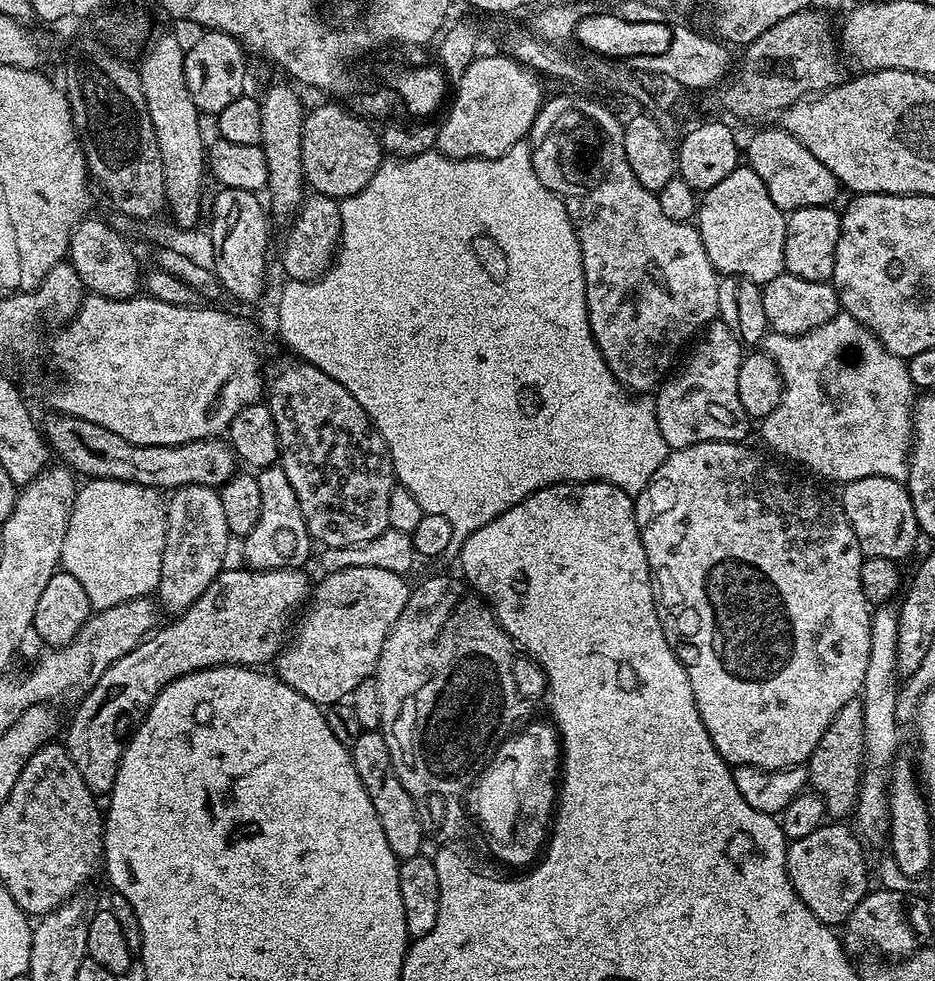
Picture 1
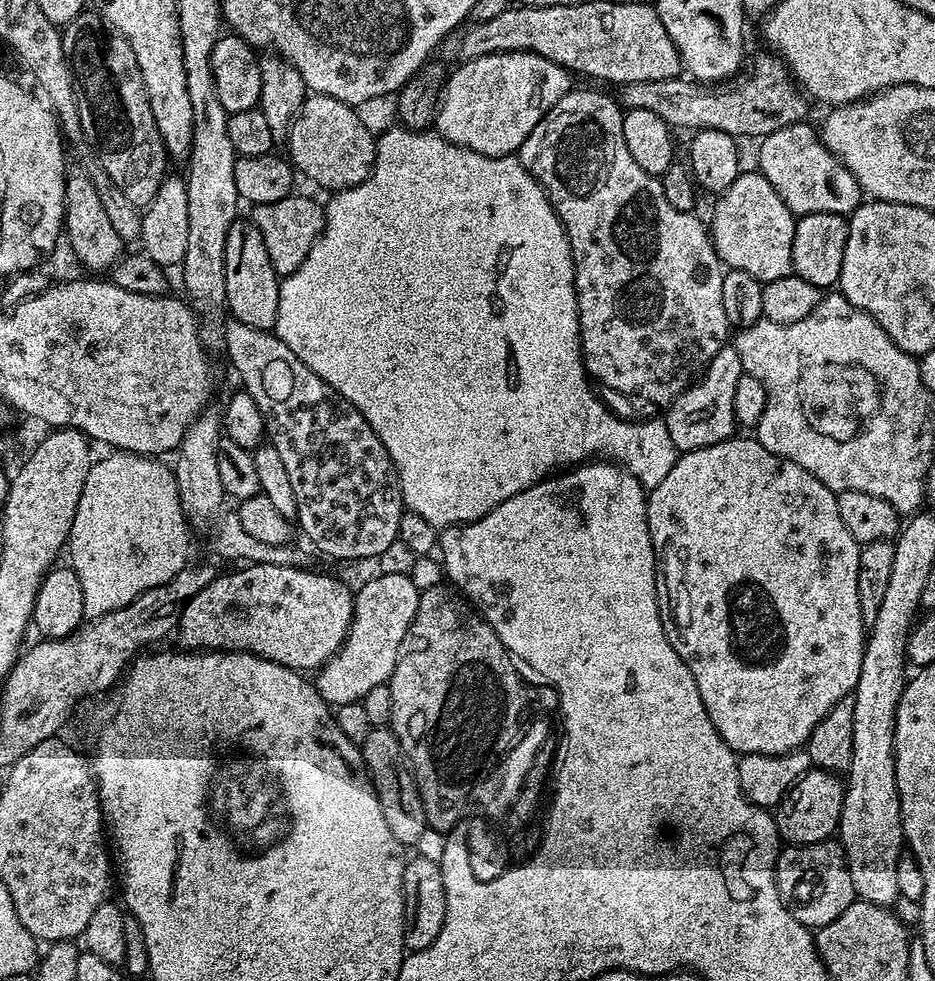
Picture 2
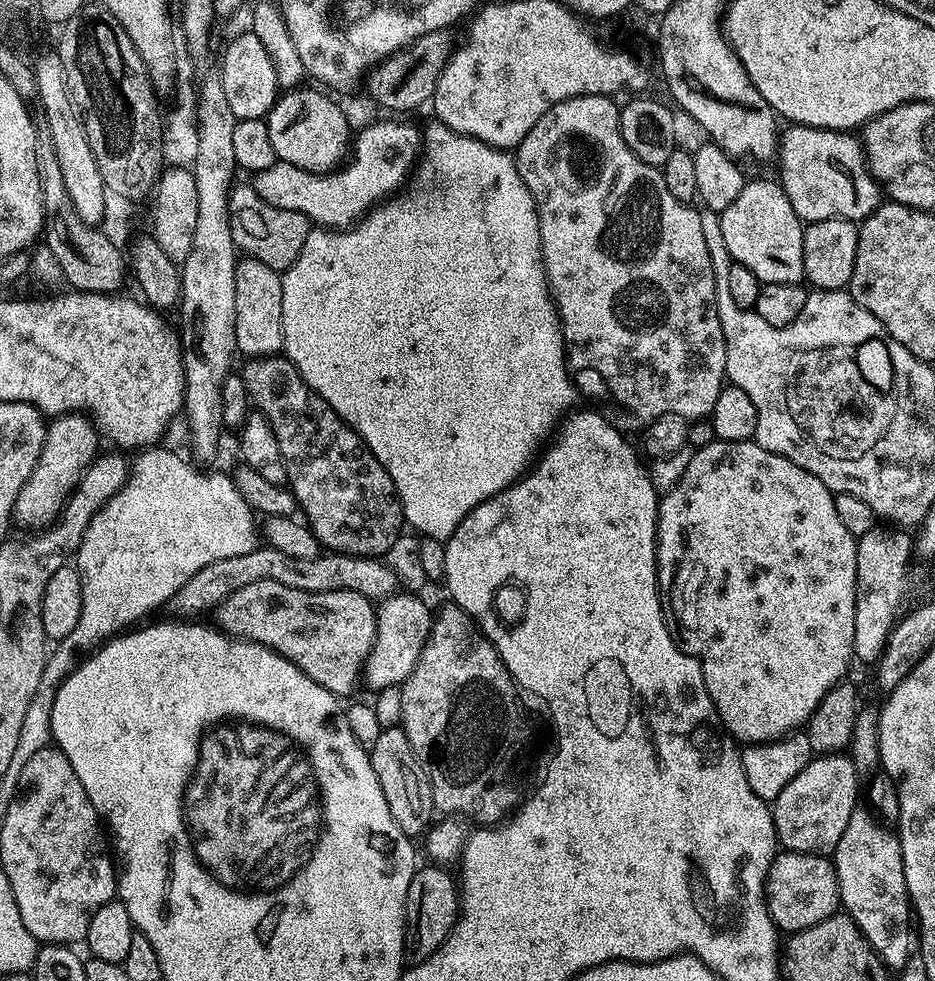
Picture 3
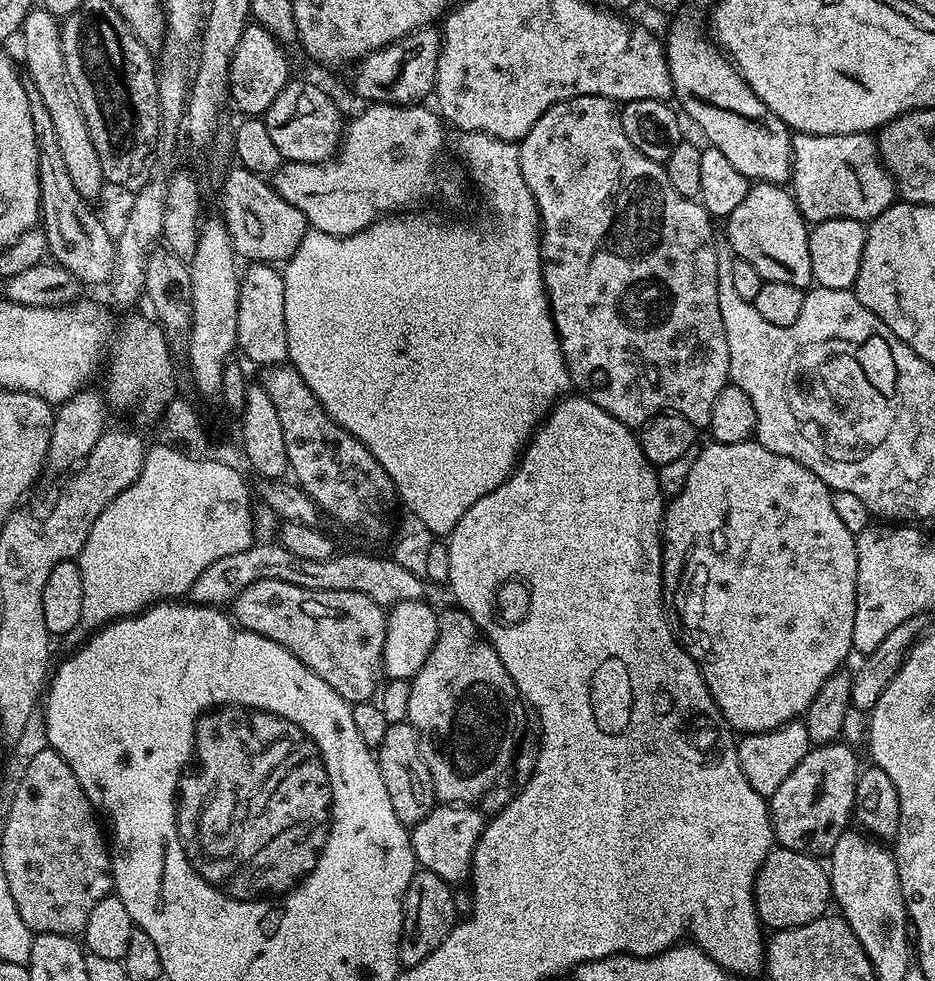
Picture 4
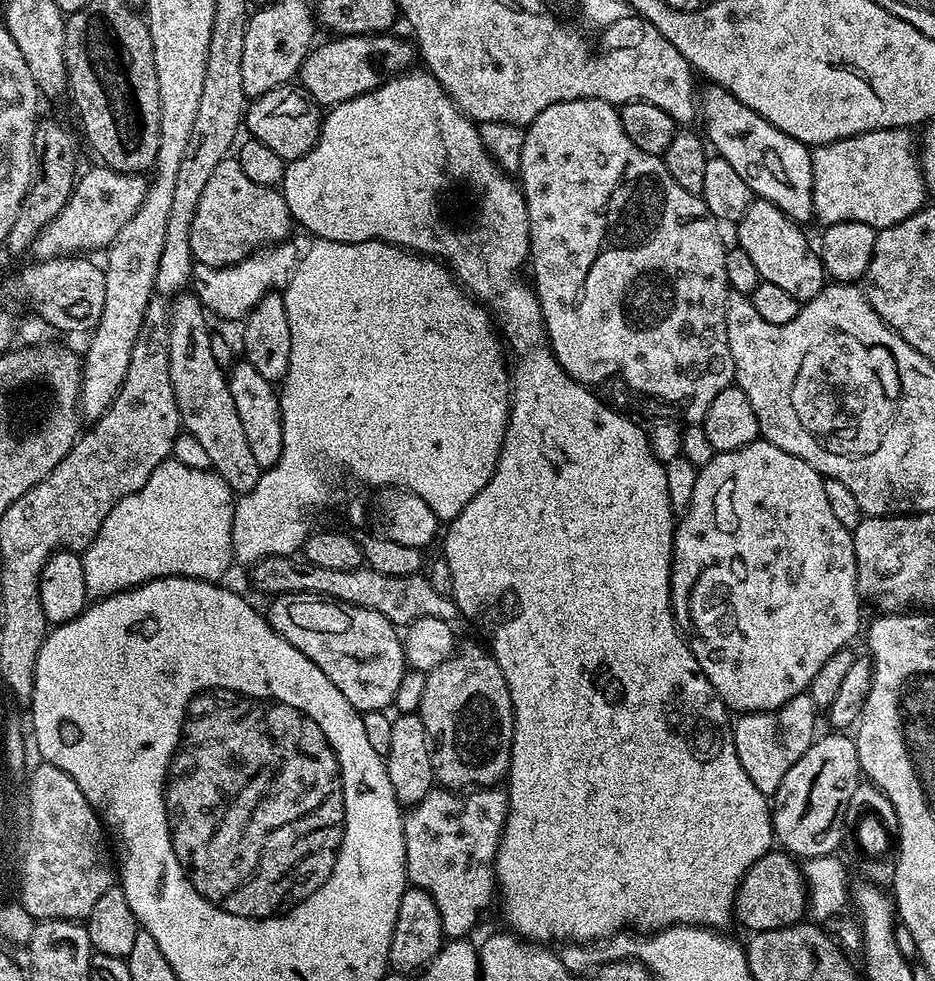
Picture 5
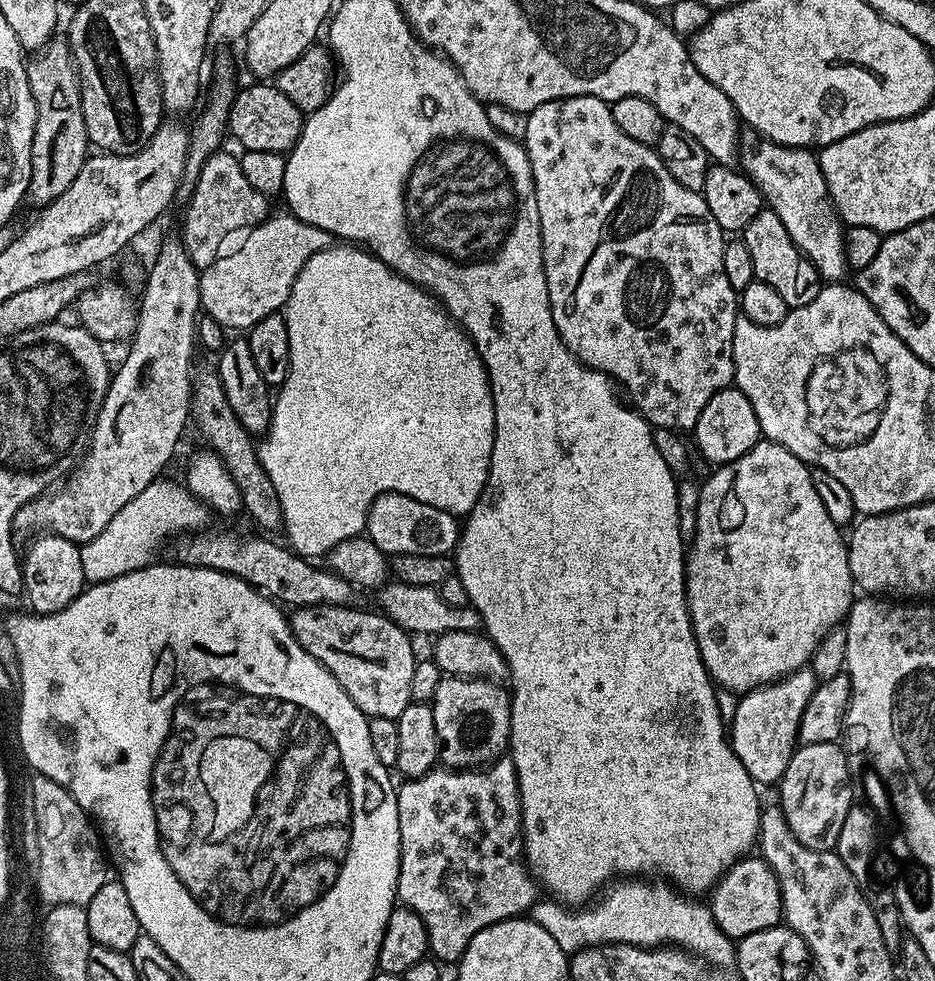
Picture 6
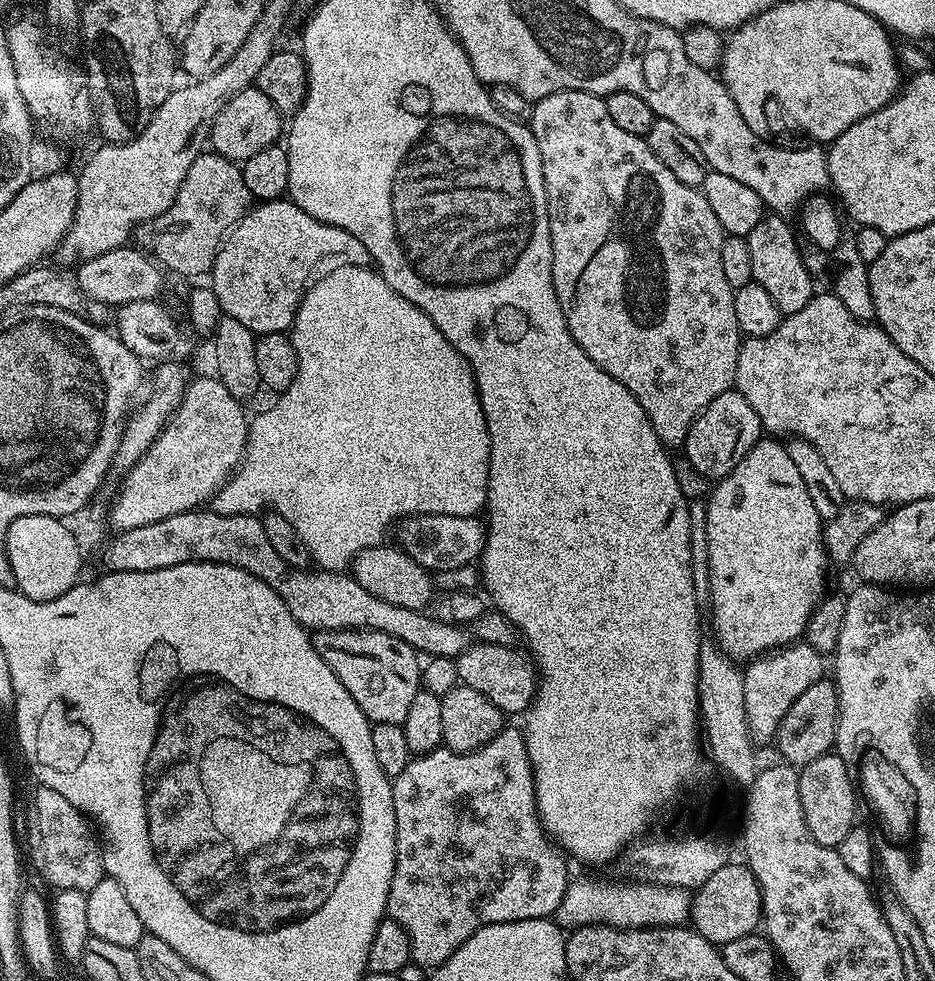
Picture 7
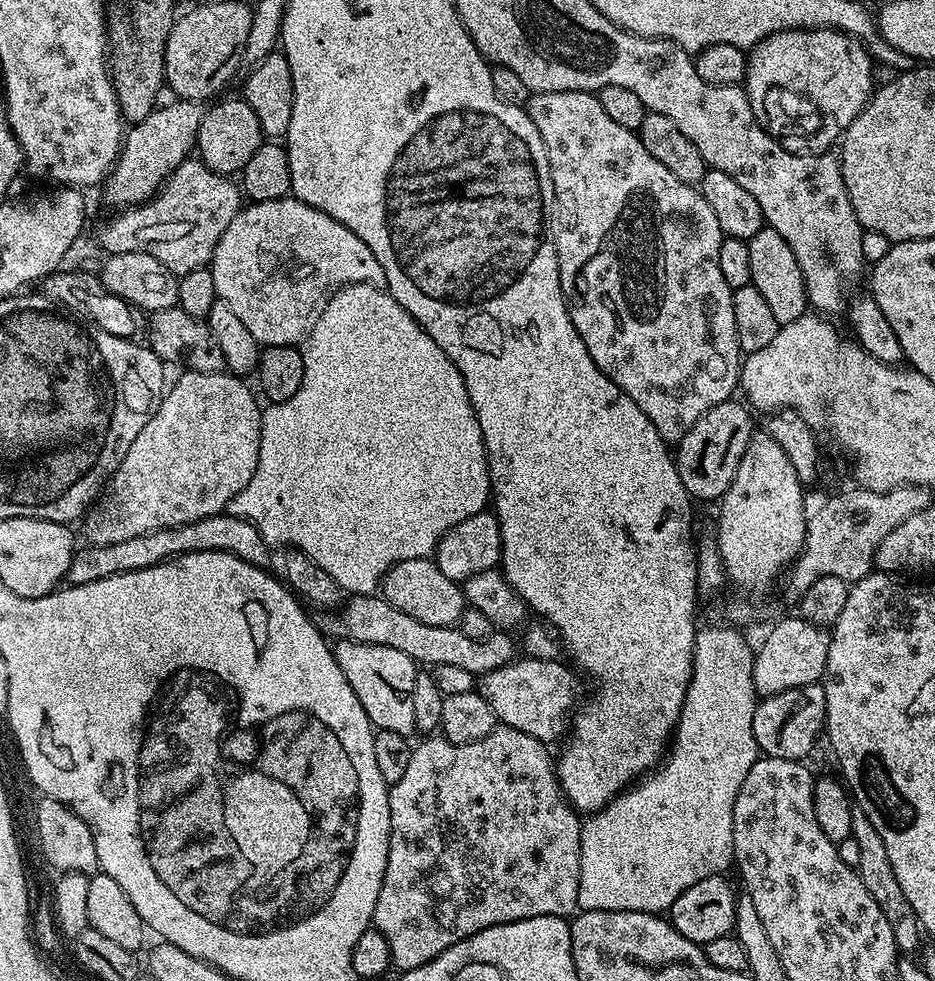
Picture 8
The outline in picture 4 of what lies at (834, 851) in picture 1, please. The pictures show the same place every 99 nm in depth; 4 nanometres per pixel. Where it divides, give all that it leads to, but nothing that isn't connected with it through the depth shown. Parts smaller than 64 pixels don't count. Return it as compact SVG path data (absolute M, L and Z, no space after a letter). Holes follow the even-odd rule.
M779 846L766 854L756 875L756 885L752 888L756 917L765 929L797 928L806 922L814 922L829 911L832 887L828 881L828 868L820 863L815 856Z

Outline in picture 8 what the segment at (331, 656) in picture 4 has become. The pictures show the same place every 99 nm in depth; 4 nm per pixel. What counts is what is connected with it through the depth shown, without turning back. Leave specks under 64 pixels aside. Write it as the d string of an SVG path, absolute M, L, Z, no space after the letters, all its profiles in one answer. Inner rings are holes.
M347 638L335 641L336 661L350 682L350 690L358 694L362 710L366 710L373 729L394 730L394 734L411 737L416 732L414 722L414 682L418 675L418 665L402 650L390 646L374 646L366 642L354 642Z

